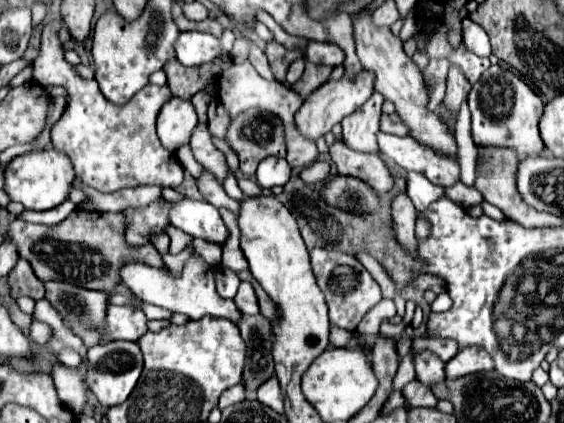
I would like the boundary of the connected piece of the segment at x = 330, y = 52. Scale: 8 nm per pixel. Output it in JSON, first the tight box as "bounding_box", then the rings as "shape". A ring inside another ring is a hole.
{"bounding_box":[306,41,344,67],"shape":[[[308,41],[306,47],[306,59],[314,65],[328,65],[328,67],[338,67],[344,61],[344,53],[340,47],[332,43],[318,43],[318,41]]]}

